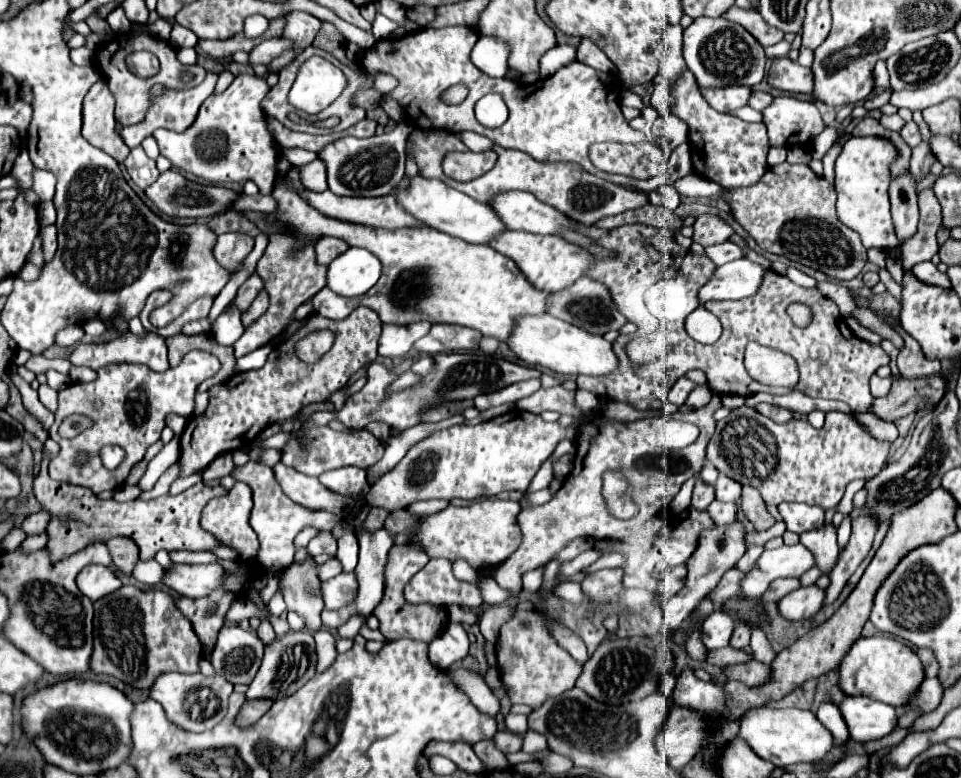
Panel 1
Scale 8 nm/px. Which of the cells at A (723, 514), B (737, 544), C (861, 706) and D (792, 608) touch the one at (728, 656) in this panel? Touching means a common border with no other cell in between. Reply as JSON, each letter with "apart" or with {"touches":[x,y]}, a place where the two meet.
{"A":"apart","B":"apart","C":"apart","D":"apart"}

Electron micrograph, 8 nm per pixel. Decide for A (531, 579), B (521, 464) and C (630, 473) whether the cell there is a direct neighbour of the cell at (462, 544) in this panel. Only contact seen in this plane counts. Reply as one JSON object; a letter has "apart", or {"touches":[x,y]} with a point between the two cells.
{"A":"apart","B":{"touches":[481,498]},"C":{"touches":[521,536]}}

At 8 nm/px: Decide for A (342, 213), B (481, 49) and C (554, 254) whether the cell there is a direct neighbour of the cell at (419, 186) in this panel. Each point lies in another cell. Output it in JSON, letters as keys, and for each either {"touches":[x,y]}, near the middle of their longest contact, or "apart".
{"A":{"touches":[405,210]},"B":"apart","C":{"touches":[496,235]}}

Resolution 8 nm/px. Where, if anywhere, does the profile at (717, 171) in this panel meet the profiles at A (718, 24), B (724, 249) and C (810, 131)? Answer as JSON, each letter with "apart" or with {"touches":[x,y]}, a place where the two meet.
{"A":{"touches":[694,77]},"B":"apart","C":{"touches":[767,134]}}

